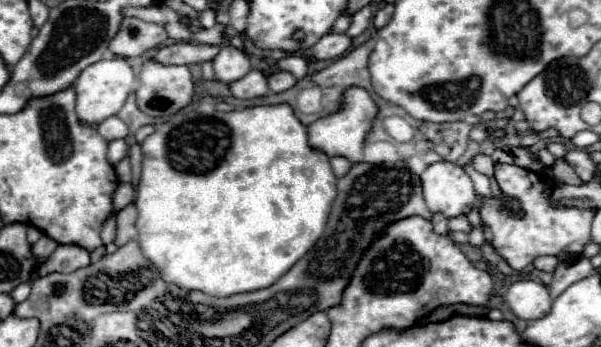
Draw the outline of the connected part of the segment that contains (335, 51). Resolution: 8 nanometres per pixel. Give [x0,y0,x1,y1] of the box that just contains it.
[312,33,352,61]

